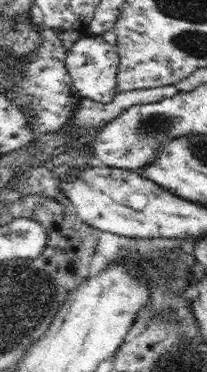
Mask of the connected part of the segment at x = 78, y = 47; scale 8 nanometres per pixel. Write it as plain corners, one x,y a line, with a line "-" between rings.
85,34
72,44
65,59
68,74
75,89
83,98
101,103
109,103
118,92
117,72
120,64
117,46
110,44
102,35

